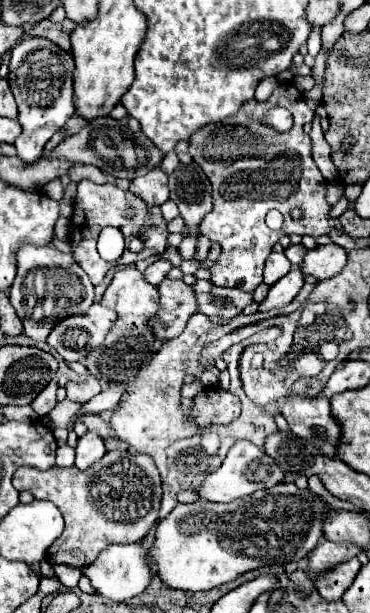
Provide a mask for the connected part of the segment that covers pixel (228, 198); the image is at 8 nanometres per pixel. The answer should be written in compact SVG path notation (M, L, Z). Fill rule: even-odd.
M285 82L279 84L265 102L245 102L235 116L229 116L219 124L209 124L191 136L189 154L213 184L215 204L201 222L201 234L221 244L221 256L211 268L213 284L253 292L263 282L265 260L281 236L271 234L269 226L265 224L265 216L273 208L283 214L287 234L309 234L317 238L335 228L335 220L329 218L331 204L325 198L329 182L313 162L311 138L303 132L303 126L311 122L313 116L315 112L307 108L305 96L291 82ZM277 104L285 106L295 120L293 128L285 134L277 134L261 122L261 106ZM293 206L303 208L303 218L299 222L293 222L289 216Z

